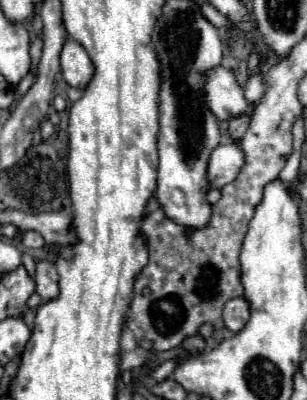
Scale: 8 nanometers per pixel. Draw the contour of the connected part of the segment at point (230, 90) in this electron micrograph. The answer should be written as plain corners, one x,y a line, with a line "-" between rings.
214,67
202,77
206,107
218,121
228,121
238,115
252,115
252,107
246,103
242,87
236,83
232,71

